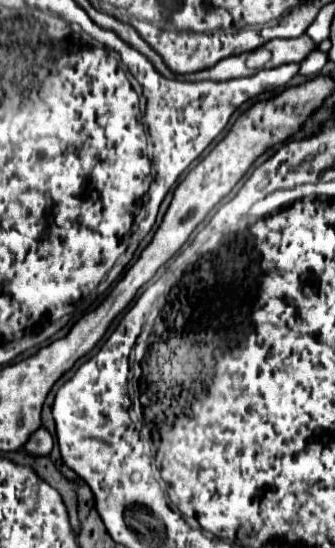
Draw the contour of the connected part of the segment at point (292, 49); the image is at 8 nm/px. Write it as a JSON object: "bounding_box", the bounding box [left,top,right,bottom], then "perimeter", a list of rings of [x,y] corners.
{"bounding_box":[264,37,316,69],"perimeter":[[[294,37],[294,39],[278,39],[278,41],[268,41],[264,47],[272,51],[272,59],[264,65],[264,69],[286,65],[286,63],[302,63],[308,53],[312,53],[316,43],[308,37]]]}

